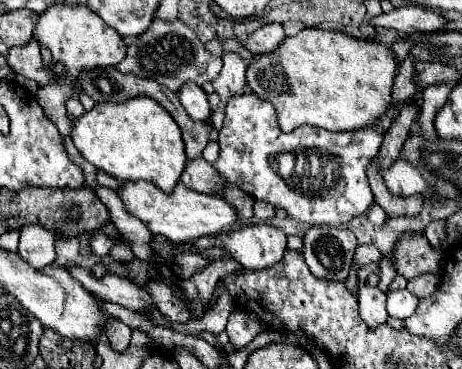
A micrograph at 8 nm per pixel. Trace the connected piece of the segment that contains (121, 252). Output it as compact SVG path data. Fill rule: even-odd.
M124 244L114 245L109 253L116 261L130 262L134 259L131 247Z

